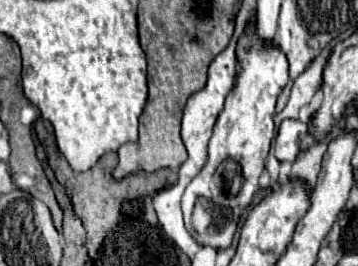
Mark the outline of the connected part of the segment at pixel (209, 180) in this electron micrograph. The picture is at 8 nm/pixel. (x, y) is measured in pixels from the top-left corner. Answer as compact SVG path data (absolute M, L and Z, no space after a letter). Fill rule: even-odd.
M255 18L247 24L237 42L237 60L239 74L213 128L209 142L209 160L185 188L181 200L189 234L201 246L213 246L217 250L227 250L231 246L241 212L251 206L253 196L259 192L259 176L265 170L269 144L275 134L275 102L289 80L289 64L285 52L273 40L263 40L257 34ZM195 206L201 206L201 210L209 216L209 222L205 222L203 228L199 228L193 220Z

